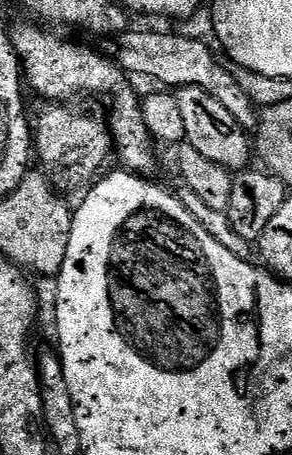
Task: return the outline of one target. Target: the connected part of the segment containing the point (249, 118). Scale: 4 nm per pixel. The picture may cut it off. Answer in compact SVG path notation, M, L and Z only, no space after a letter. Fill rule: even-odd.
M133 29L124 32L118 38L120 41L117 64L124 73L152 77L153 80L160 81L163 84L160 86L163 87L178 87L179 89L201 87L201 91L209 91L209 95L213 95L213 99L217 99L217 103L221 103L221 107L225 107L225 111L229 111L229 115L233 115L237 123L245 127L256 124L256 106L230 74L226 64L218 56L212 54L205 43L186 38L175 31L154 33L151 29Z

